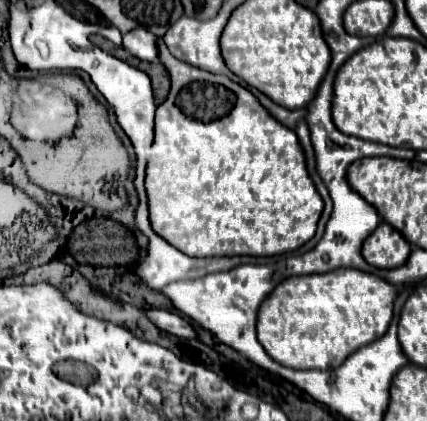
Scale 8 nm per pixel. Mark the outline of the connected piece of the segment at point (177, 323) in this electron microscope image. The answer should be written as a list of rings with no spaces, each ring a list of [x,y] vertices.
[[[146,310],[146,316],[152,324],[156,324],[156,328],[180,336],[180,338],[196,338],[196,332],[192,330],[192,326],[178,314],[172,314],[168,310]]]

